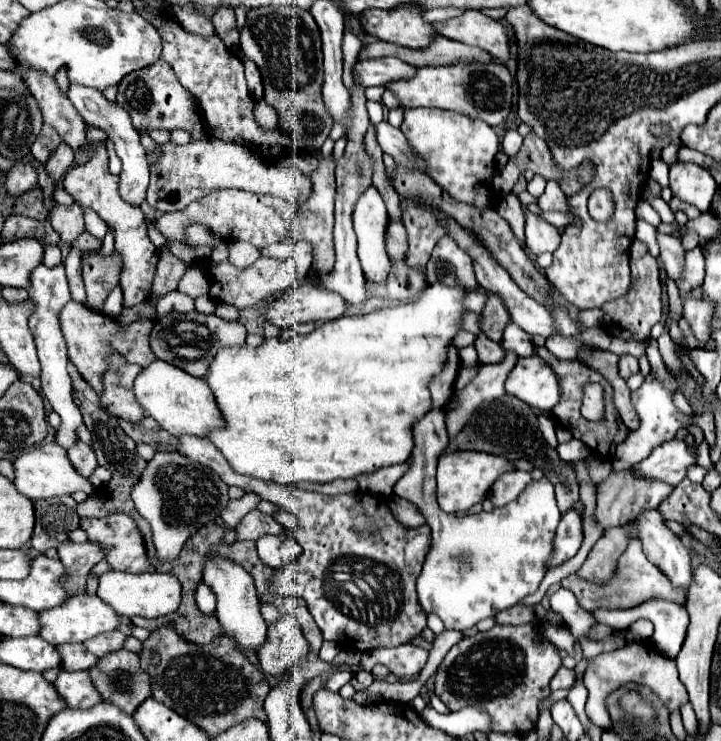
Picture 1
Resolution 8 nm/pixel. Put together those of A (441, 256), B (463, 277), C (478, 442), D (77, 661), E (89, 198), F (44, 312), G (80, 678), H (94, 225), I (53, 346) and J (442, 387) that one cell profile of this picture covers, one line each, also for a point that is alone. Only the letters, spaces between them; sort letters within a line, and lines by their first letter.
A B
C
D
E
F I
G
H
J

